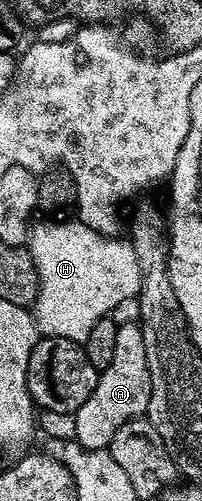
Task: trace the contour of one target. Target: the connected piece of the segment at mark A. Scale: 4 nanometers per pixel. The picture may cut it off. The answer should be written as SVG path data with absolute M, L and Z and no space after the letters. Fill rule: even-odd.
M120 325L117 332L117 344L113 348L113 364L100 373L97 388L79 410L74 411L75 437L84 450L107 450L111 445L113 436L119 428L134 418L146 415L151 399L151 377L149 376L149 360L145 360L145 336L138 325Z

